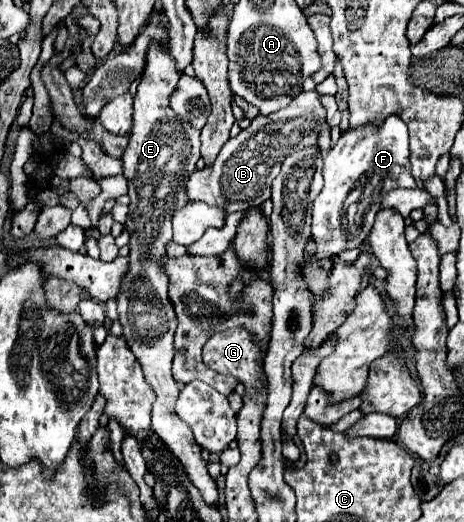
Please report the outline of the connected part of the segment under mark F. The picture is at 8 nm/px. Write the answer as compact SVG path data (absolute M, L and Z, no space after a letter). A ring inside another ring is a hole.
M388 115L382 123L350 127L342 133L338 143L324 157L324 189L312 207L312 237L318 245L316 257L334 257L344 249L360 247L370 233L374 215L382 209L386 193L392 189L416 189L408 157L408 127L398 115ZM352 191L358 191L358 199L352 199L352 207L360 209L352 209L352 215L348 215L346 199Z

